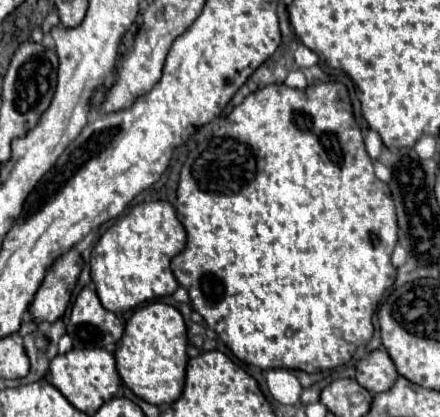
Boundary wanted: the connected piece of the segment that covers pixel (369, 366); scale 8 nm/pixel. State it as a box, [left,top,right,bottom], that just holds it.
[357,350,397,394]

